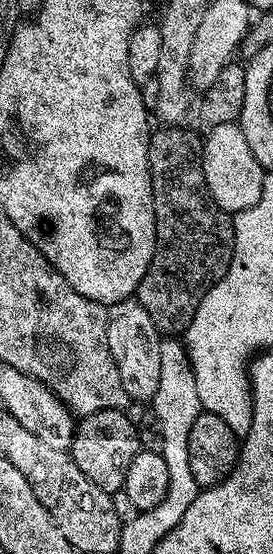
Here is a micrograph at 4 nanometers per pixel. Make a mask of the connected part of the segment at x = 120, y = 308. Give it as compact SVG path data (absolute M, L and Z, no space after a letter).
M137 298L123 299L121 303L113 304L108 312L108 349L111 350L122 388L131 400L153 400L160 385L160 347L163 336L156 329L152 317L148 317L148 309L144 309L144 305L140 305Z

